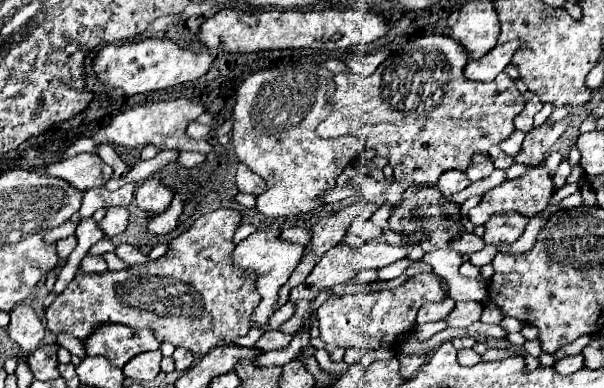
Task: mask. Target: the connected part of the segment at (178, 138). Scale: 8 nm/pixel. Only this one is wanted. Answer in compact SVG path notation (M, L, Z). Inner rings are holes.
M176 98L168 102L154 102L154 104L144 104L130 108L118 116L112 118L112 122L98 130L92 138L96 144L118 144L122 148L134 150L134 148L144 148L146 144L156 144L160 148L176 148L179 152L196 151L202 154L210 152L210 144L205 140L196 140L186 134L186 128L190 122L194 122L206 108L198 104L196 100L190 98Z

